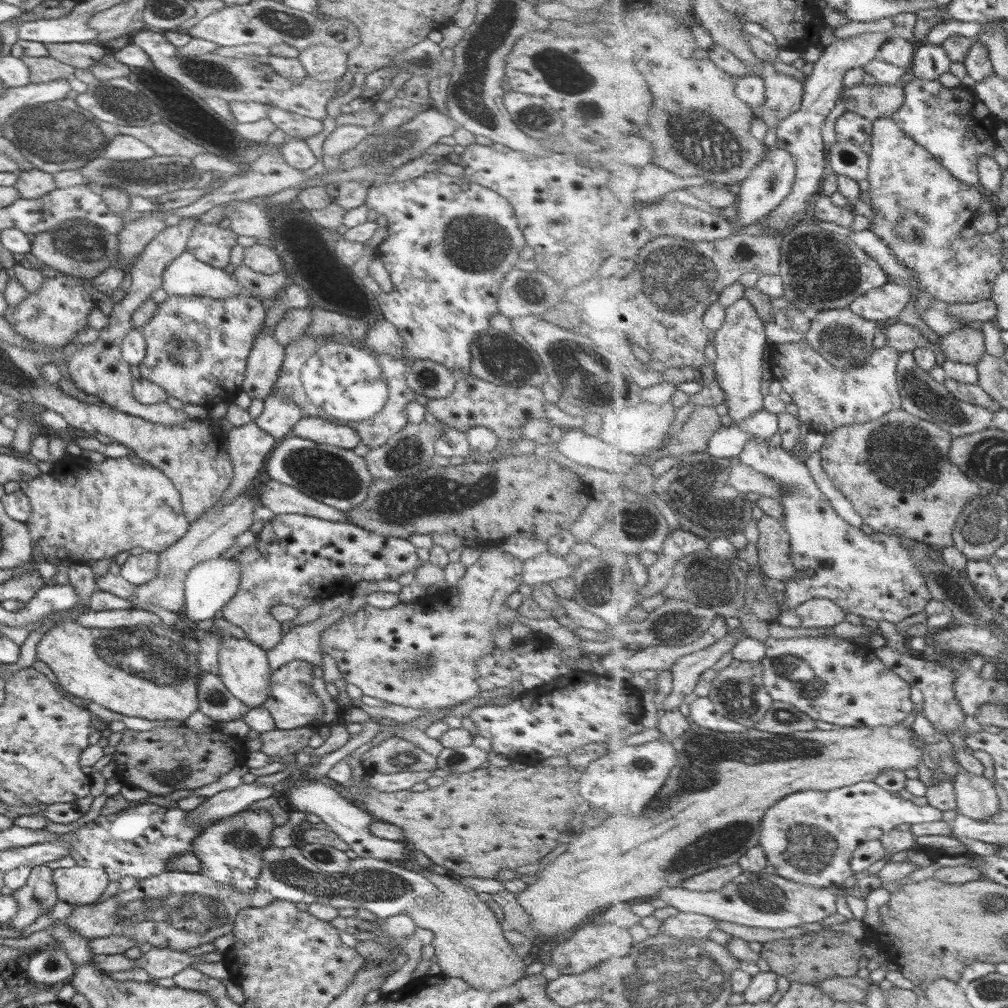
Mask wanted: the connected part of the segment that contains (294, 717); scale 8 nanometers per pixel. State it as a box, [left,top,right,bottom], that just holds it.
[262,660,326,732]

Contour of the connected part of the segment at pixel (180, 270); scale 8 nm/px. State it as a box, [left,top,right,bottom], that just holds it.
[160,250,261,301]

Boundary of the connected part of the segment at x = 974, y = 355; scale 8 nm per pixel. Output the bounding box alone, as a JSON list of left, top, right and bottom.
[940,323,987,365]

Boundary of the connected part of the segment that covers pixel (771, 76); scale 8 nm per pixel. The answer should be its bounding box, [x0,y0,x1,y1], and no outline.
[755,71,805,129]

